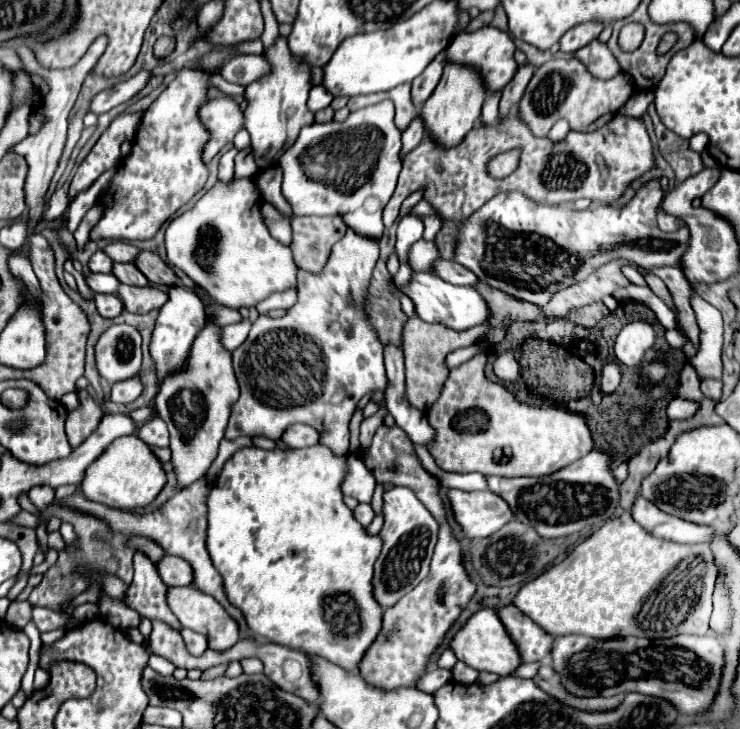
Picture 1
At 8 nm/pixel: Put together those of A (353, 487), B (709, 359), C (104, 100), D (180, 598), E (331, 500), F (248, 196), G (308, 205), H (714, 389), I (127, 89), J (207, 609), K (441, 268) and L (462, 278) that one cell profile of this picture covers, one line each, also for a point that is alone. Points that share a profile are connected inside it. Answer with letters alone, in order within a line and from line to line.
A
B
C I
D J
E
F
G
H
K L

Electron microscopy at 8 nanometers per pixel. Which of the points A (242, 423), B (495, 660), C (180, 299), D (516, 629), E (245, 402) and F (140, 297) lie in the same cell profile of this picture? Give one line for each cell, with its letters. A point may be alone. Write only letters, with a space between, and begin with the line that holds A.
A E
B
C
D
F

